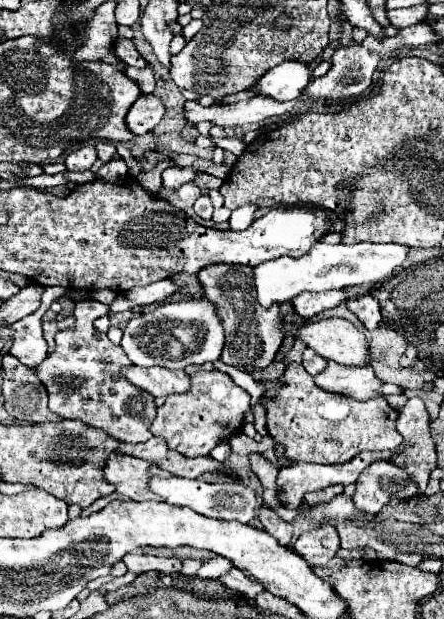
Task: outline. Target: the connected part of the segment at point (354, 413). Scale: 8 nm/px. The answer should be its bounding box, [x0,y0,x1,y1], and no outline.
[259,362,403,464]

